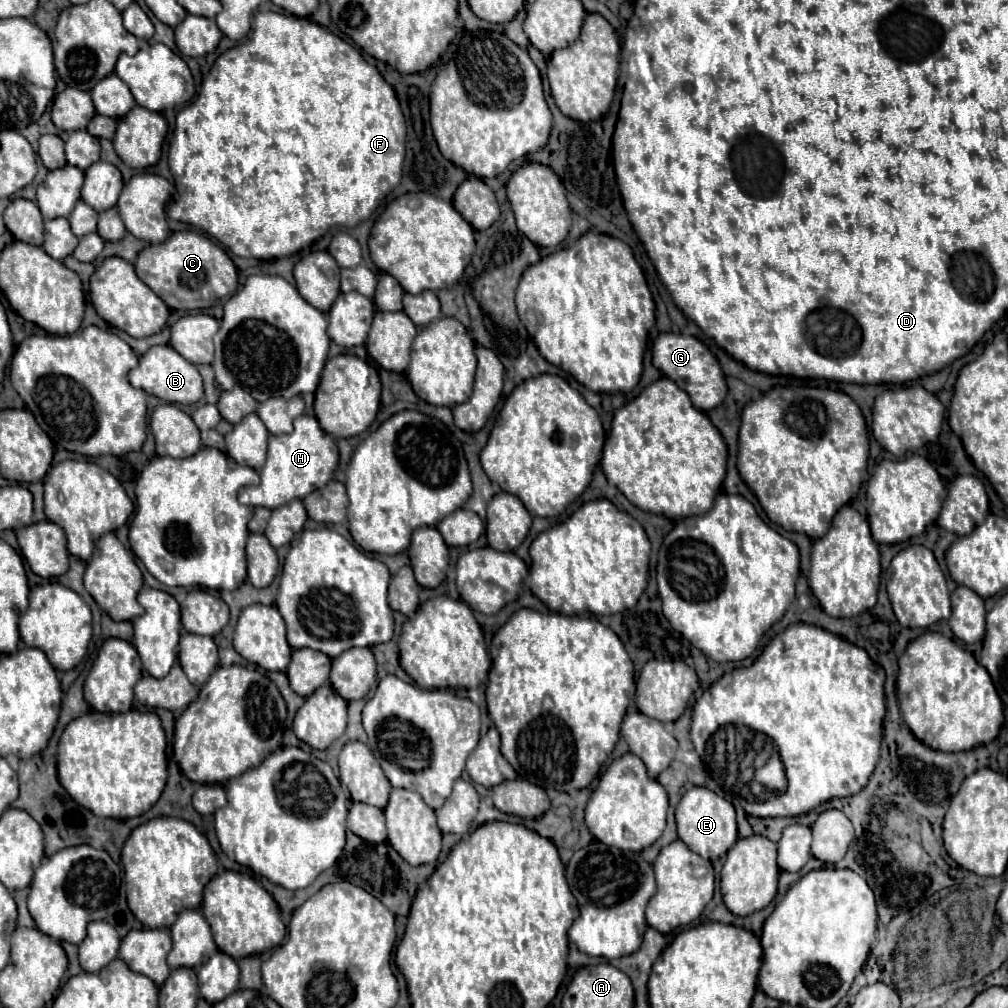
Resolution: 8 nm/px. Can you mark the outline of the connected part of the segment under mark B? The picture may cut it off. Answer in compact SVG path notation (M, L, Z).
M170 344L152 346L146 354L142 354L140 364L134 370L130 370L128 378L134 388L142 388L144 392L154 394L160 400L172 402L172 404L194 404L204 396L202 376L198 368L190 364L186 358L182 358Z

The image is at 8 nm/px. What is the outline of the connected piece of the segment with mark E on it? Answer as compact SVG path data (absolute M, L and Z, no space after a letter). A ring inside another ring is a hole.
M694 786L682 796L682 800L676 808L676 824L678 824L680 840L686 842L686 846L690 846L690 850L694 850L696 854L700 854L706 860L718 860L738 840L734 806L704 786Z

